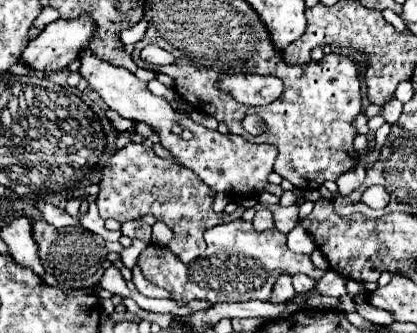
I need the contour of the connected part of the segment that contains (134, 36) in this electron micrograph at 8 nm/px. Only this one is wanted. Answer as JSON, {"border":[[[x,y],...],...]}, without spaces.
{"border":[[[141,21],[137,23],[133,29],[127,29],[121,33],[121,41],[123,43],[137,43],[145,37],[145,31],[147,31],[147,21]]]}

